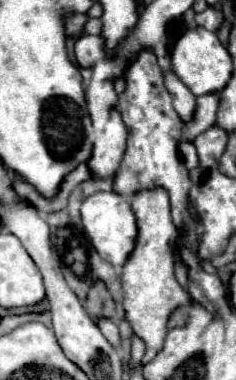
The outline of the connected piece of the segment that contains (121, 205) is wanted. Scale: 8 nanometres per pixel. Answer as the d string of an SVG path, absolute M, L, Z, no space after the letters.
M115 191L93 193L81 205L81 219L97 253L111 265L121 267L129 259L129 253L135 249L135 241L137 241L137 217L129 201Z

